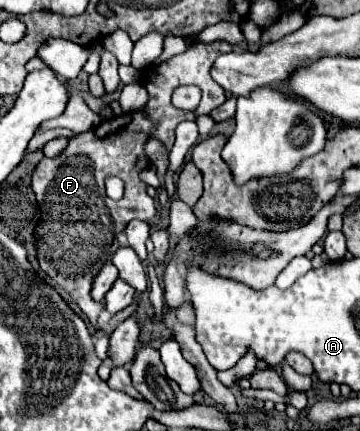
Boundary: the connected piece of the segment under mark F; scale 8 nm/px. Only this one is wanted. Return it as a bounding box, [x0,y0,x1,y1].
[32,41,232,327]

